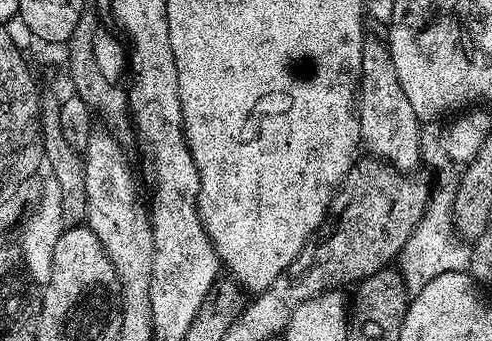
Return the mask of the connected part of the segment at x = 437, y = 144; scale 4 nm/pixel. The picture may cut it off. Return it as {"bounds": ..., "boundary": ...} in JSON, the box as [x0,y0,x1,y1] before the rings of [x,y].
{"bounds":[397,121,470,294],"boundary":[[[438,121],[422,123],[420,130],[420,156],[422,163],[429,166],[436,174],[433,176],[433,187],[427,208],[420,217],[419,224],[408,237],[407,244],[401,250],[397,260],[397,268],[403,276],[406,293],[418,294],[436,276],[445,275],[447,272],[463,272],[468,269],[470,251],[466,243],[457,236],[453,226],[453,204],[455,192],[458,191],[458,172],[456,163],[447,156],[443,147],[442,136],[444,127]]]}

